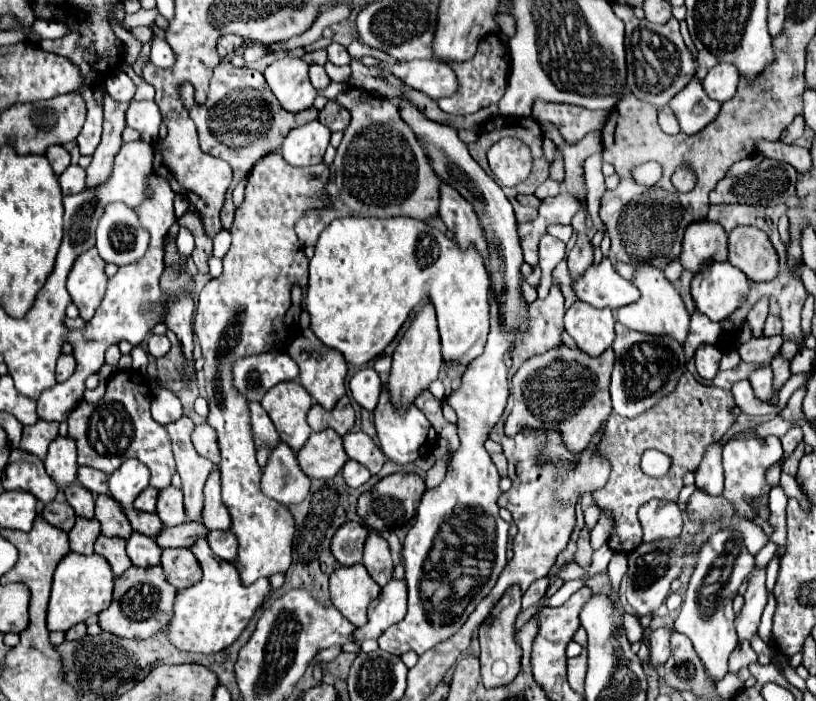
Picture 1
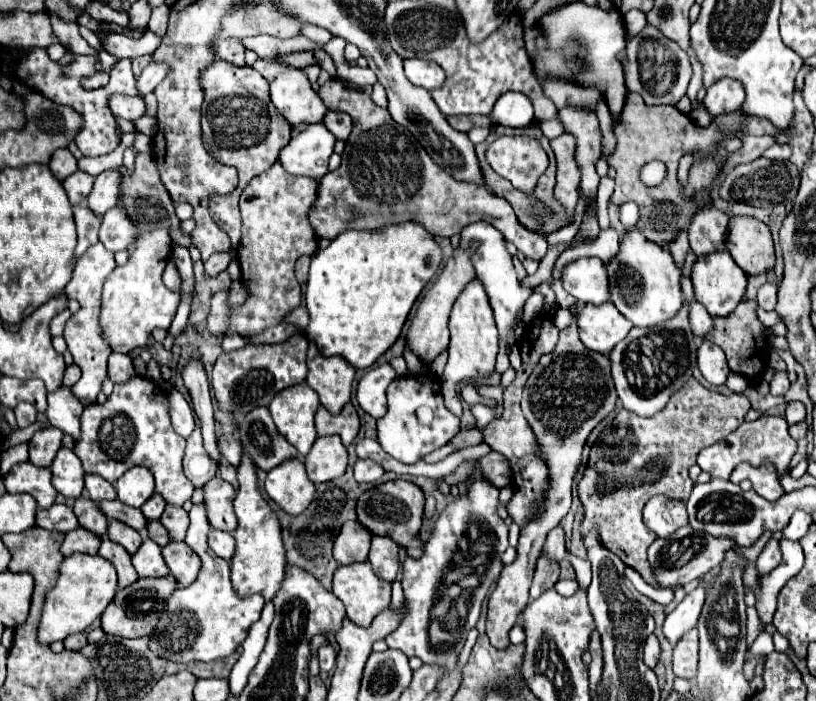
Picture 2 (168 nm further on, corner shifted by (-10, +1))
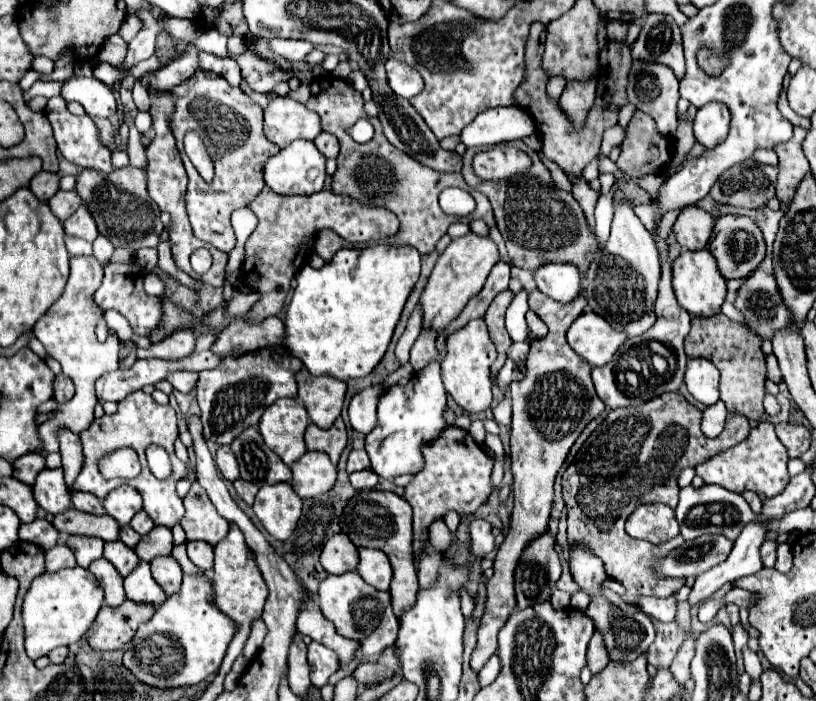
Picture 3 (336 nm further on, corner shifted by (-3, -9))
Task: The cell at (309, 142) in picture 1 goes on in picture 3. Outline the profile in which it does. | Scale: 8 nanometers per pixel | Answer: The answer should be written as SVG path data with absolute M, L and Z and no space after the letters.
M294 140L286 148L282 148L276 156L272 156L266 162L264 168L264 182L278 194L314 194L324 188L324 176L326 176L326 158L318 152L312 140Z

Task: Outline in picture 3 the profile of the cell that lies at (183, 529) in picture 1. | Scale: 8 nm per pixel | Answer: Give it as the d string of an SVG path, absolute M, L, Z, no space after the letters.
M122 526L122 530L120 530L120 540L126 544L126 546L130 546L130 548L134 548L138 542L140 542L140 534L136 532L136 530L132 530L132 526Z

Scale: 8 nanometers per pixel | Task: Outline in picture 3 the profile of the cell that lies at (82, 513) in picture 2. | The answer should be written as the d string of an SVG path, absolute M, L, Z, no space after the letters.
M78 534L68 536L66 544L74 550L76 562L82 568L86 568L86 566L90 566L90 562L98 560L102 556L102 548L104 548L104 540L94 538L94 536L78 536Z

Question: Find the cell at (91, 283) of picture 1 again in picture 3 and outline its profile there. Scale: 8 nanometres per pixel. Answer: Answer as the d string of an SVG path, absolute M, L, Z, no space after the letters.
M76 256L70 260L70 278L64 288L64 294L54 302L54 306L34 324L34 336L44 344L46 352L56 358L62 364L62 372L72 378L76 386L76 394L72 400L58 404L58 408L52 412L52 418L48 418L44 424L38 426L38 436L42 442L44 452L58 452L58 440L56 440L56 428L70 428L72 432L80 432L88 428L94 420L94 406L98 404L94 382L110 370L118 368L118 350L120 340L112 332L108 334L106 342L98 342L96 338L96 324L104 318L104 312L94 302L94 292L102 284L102 264L94 256Z

